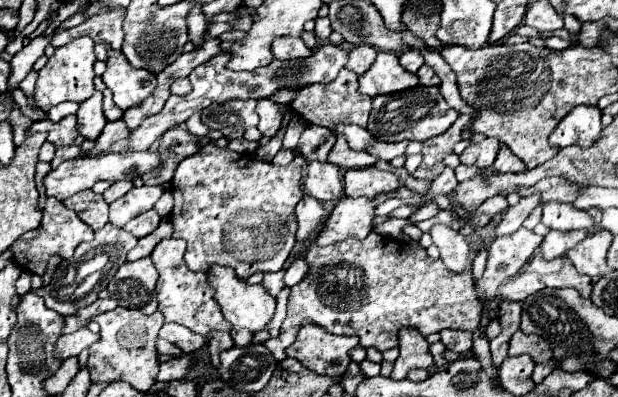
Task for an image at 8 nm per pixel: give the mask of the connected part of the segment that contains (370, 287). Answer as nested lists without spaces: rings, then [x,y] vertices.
[[[371,231],[363,241],[347,237],[345,241],[327,247],[313,245],[305,259],[309,263],[309,273],[303,277],[303,281],[291,287],[287,317],[281,325],[279,337],[263,343],[277,361],[287,359],[285,349],[295,341],[299,327],[305,321],[315,323],[333,335],[357,335],[363,347],[375,347],[379,351],[397,347],[397,331],[401,327],[415,327],[425,337],[443,329],[461,329],[471,333],[479,329],[483,307],[475,297],[471,269],[467,269],[467,273],[451,273],[441,259],[429,259],[423,247],[413,247],[411,243],[401,243]]]

